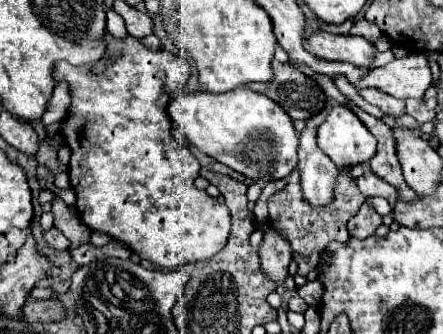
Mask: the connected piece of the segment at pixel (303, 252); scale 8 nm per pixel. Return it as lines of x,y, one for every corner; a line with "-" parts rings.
351,166
341,168
341,174
337,176
335,190
333,190
333,200
327,206
311,206
305,200
301,184
299,184
299,170
293,170
287,180
289,180
287,186
281,192
273,194
269,200
269,222
291,244
293,258
299,264
299,274
307,276
311,270
315,270
319,256
321,256
323,248
327,246
327,242
331,242
331,240
347,242
349,240
347,222
351,216
357,214
357,210
365,202
365,196
361,194
355,178
351,176

